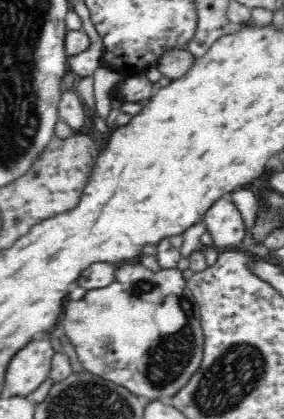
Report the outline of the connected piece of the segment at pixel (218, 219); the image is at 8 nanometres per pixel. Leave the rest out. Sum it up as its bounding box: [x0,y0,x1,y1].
[202,195,249,250]

